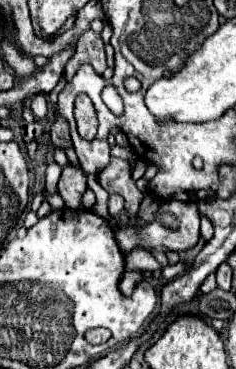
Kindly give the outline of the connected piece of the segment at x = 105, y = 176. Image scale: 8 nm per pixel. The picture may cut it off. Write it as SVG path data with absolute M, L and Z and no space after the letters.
M111 158L111 162L97 174L97 180L109 194L121 194L125 198L125 210L133 218L143 200L143 192L131 178L131 164L123 158Z

